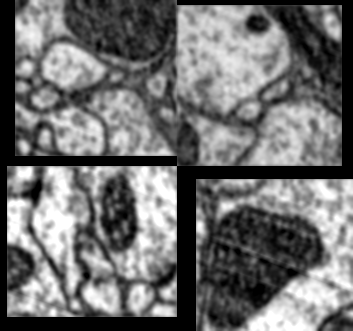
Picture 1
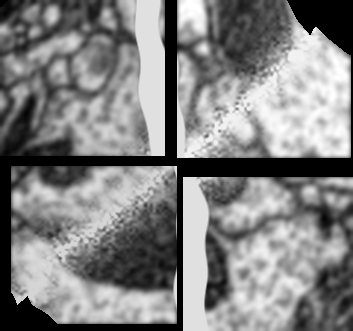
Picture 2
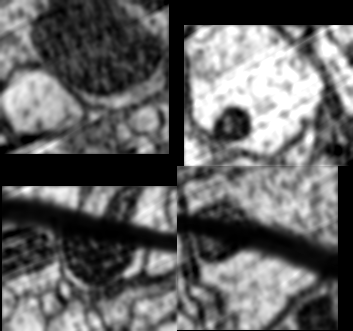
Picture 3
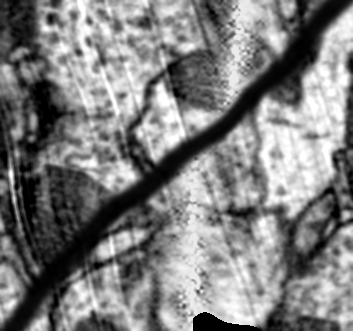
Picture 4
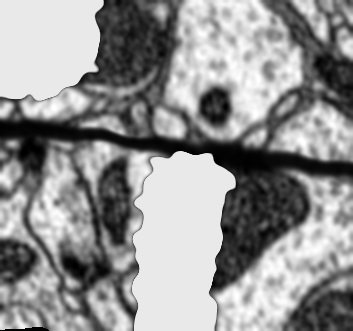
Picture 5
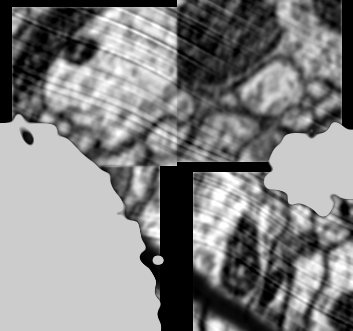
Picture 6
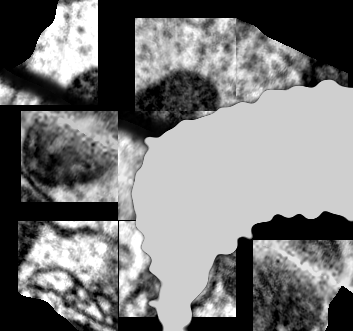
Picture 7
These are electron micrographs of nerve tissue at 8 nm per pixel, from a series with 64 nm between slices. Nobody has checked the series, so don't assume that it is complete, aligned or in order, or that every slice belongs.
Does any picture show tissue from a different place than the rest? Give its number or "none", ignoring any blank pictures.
4

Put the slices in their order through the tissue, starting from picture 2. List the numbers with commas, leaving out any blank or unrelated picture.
2, 6, 1, 5, 7, 3

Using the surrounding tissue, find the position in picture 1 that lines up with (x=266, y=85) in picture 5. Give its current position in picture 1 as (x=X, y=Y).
(x=256, y=72)

